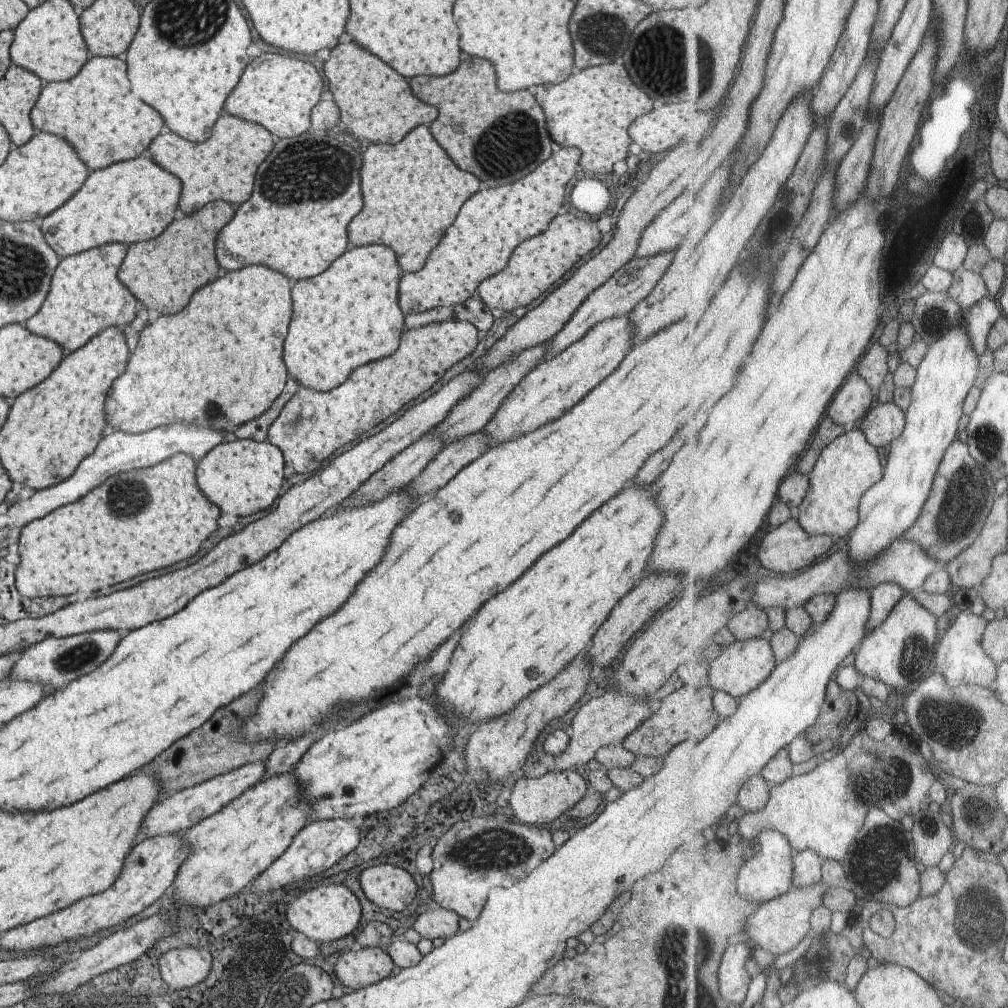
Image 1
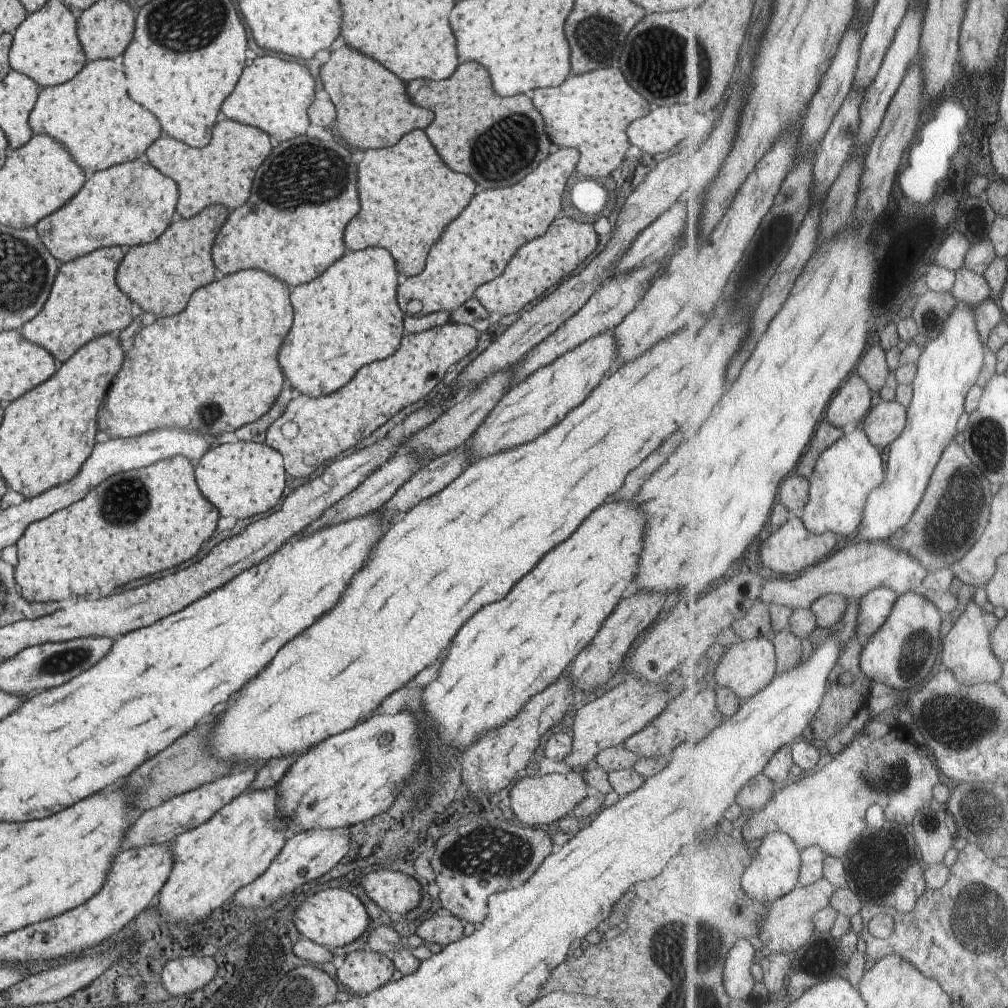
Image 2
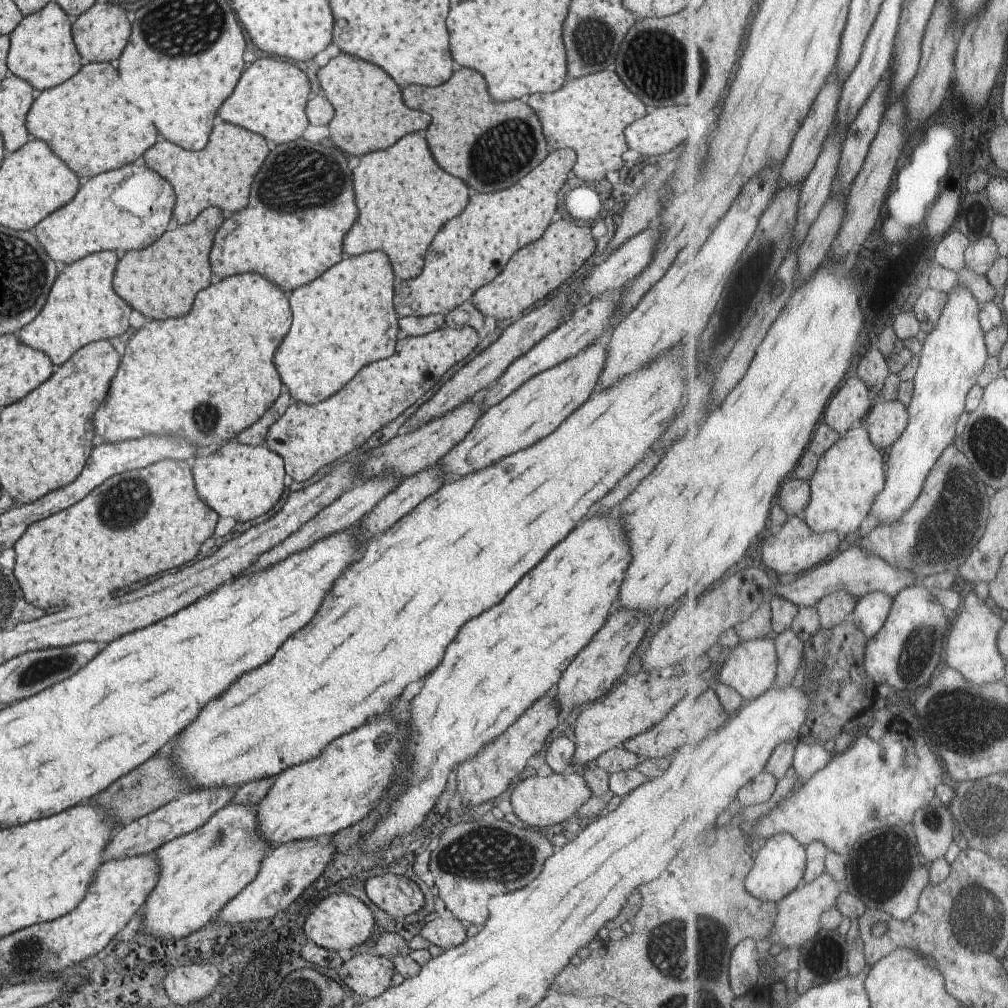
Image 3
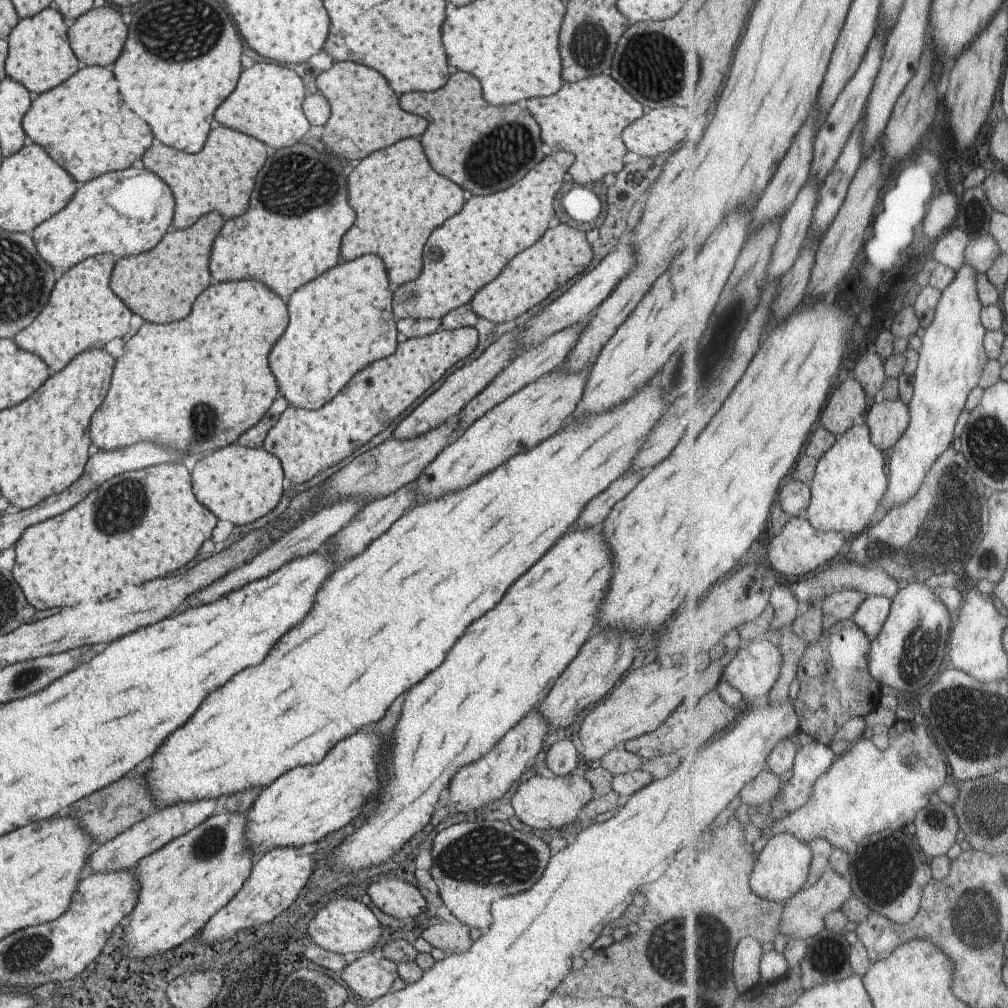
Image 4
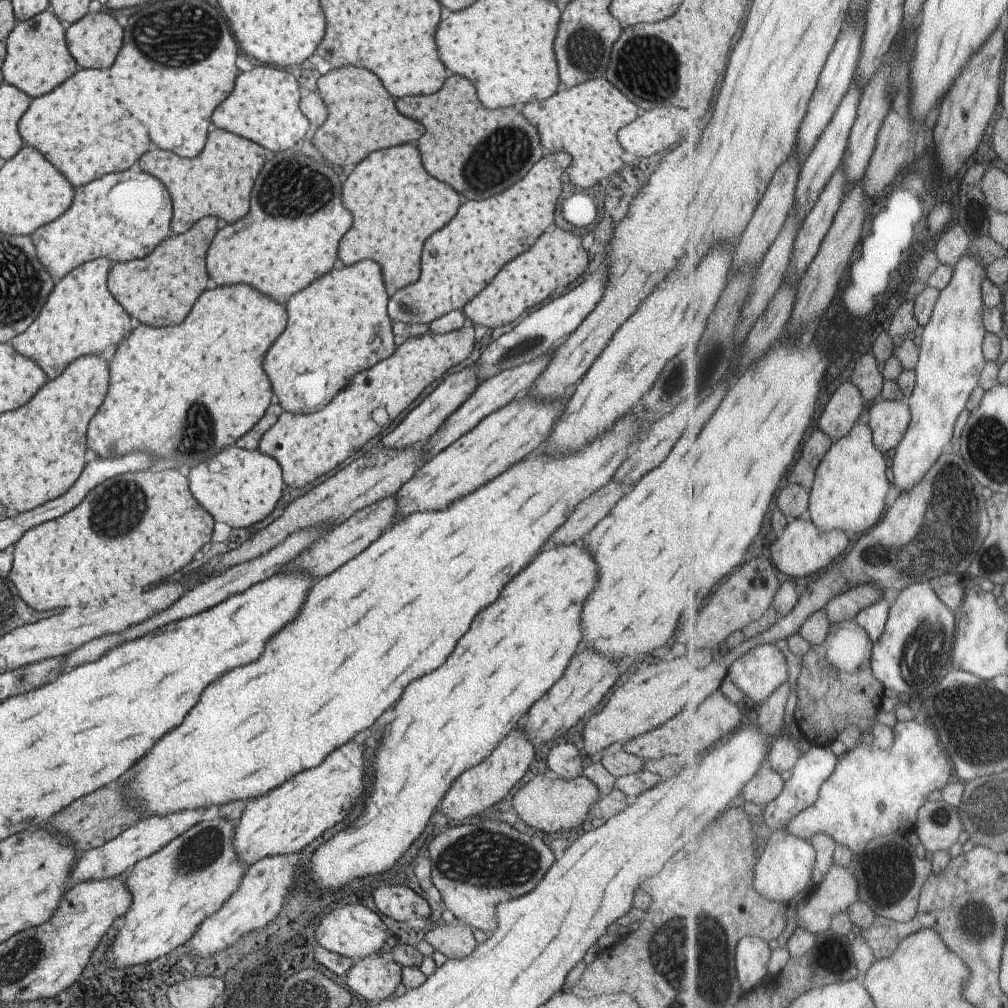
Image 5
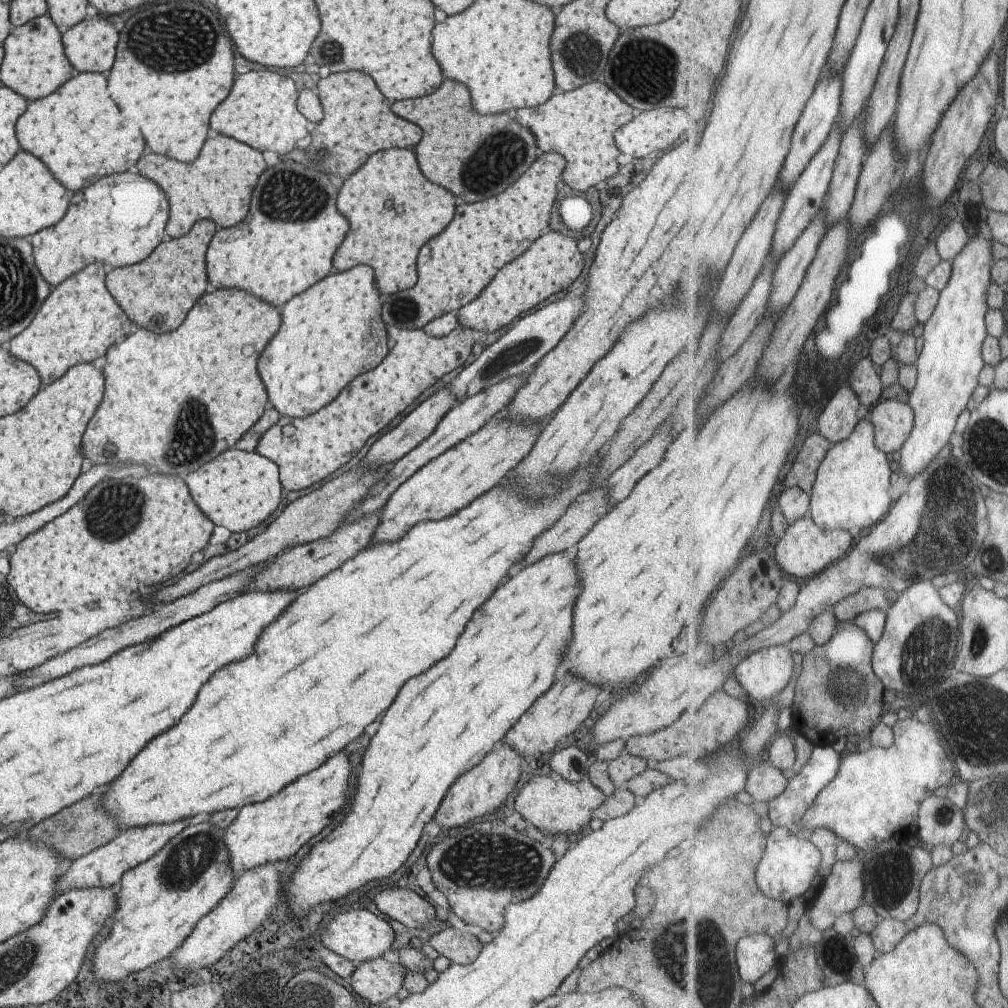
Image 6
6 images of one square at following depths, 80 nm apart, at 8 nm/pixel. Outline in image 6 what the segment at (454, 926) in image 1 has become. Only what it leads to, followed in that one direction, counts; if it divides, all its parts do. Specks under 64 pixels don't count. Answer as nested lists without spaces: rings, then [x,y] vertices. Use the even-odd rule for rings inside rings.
[[[450,926],[429,936],[427,944],[437,951],[438,955],[447,958],[449,963],[461,964],[461,966],[473,962],[482,946],[475,937],[465,930]]]

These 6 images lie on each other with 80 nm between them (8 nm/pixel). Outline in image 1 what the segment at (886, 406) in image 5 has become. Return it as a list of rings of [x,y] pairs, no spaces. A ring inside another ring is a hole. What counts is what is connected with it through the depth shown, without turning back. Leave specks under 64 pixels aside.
[[[897,403],[875,404],[866,417],[860,421],[859,427],[865,432],[867,439],[878,449],[898,440],[907,425],[906,412]]]

